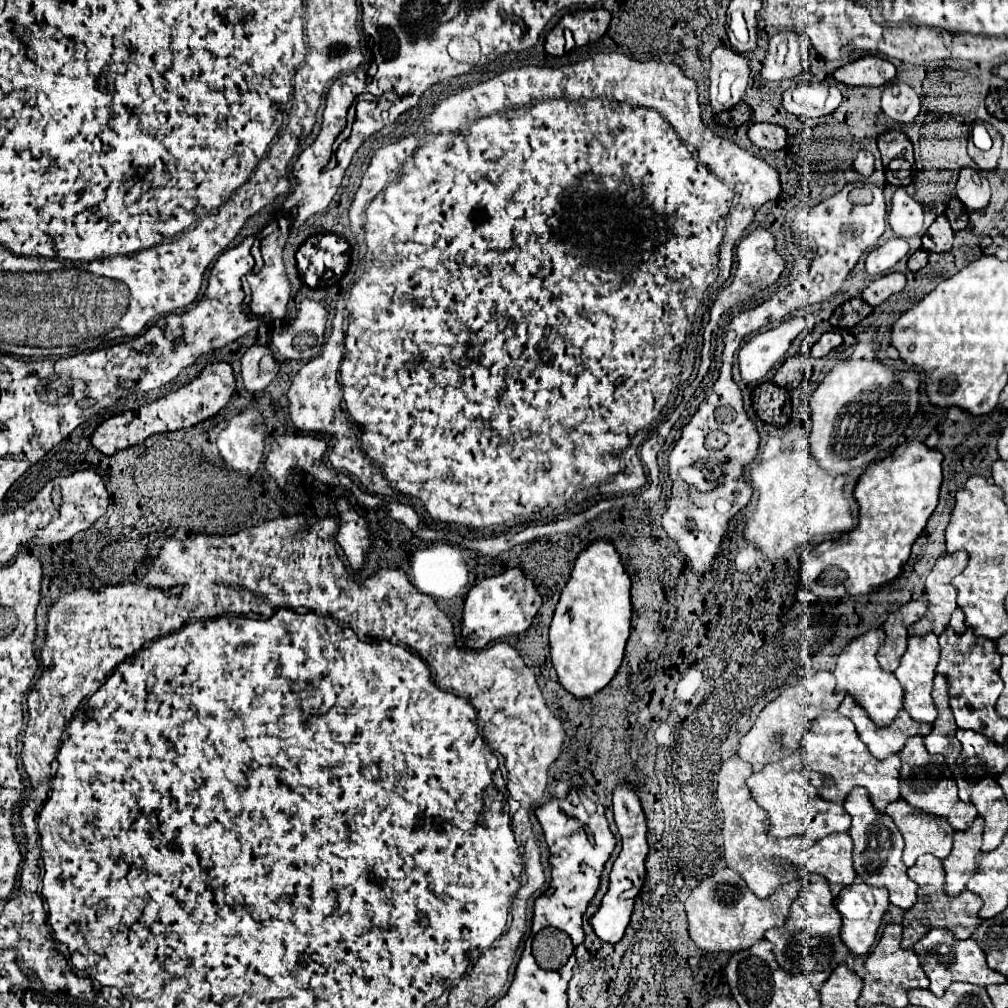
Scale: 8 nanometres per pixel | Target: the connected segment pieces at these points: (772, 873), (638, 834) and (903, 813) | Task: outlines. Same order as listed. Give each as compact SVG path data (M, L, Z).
M733 756L727 760L719 772L717 782L717 800L721 802L721 834L723 834L723 854L725 862L731 870L739 872L739 876L747 882L747 886L753 890L755 896L767 898L771 892L777 890L779 884L789 882L797 878L795 872L779 874L773 864L769 864L769 858L781 858L791 866L807 868L807 872L817 872L829 880L833 896L837 896L847 884L853 884L857 874L853 868L853 840L847 832L835 832L821 840L809 840L807 836L791 836L791 838L769 838L767 830L769 822L767 813L759 807L745 784L745 780L753 774L751 764L741 760L739 756Z
M623 784L623 786L617 786L615 792L613 792L613 812L615 812L615 824L617 824L617 830L621 834L621 842L623 842L623 848L621 848L621 854L617 856L615 864L613 864L613 870L611 870L611 884L609 884L609 890L601 902L601 908L597 910L597 914L593 918L589 918L589 924L593 926L595 934L603 940L603 942L609 942L609 944L617 944L623 934L625 934L625 928L631 920L631 912L633 912L633 904L635 904L635 888L641 890L643 888L643 882L645 882L645 856L647 856L647 850L649 850L649 844L647 844L647 824L645 824L645 814L643 814L643 808L641 808L641 802L633 790L633 786L629 784Z
M903 798L895 800L885 810L897 824L905 838L903 862L905 866L915 864L921 854L935 854L941 860L949 856L953 846L953 828L941 816L929 816L917 808L911 808Z

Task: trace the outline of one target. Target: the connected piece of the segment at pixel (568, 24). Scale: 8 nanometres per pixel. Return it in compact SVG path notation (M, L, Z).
M593 8L593 10L577 10L569 12L561 18L559 30L569 28L575 44L585 46L589 42L597 42L605 32L611 22L611 14L603 8Z

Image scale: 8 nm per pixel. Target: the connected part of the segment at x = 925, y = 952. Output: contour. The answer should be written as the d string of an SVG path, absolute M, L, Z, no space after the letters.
M933 928L929 930L915 946L913 946L915 954L919 956L919 962L921 962L921 968L925 970L925 974L929 976L931 984L929 984L929 990L935 994L935 996L941 996L947 986L955 980L961 980L961 982L971 982L971 984L977 984L977 986L989 986L989 984L1001 984L1005 982L1005 976L999 974L999 972L993 972L989 966L987 966L987 960L985 960L985 954L983 950L979 948L979 944L975 940L957 940L955 942L955 936L953 932L949 930L939 930L939 928Z

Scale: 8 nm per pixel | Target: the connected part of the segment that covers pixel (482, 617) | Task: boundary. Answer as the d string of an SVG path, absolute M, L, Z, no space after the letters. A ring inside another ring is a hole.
M511 568L505 574L485 578L483 582L479 582L469 590L463 604L461 634L465 638L465 644L471 650L477 650L477 648L485 648L497 638L521 634L531 626L539 608L541 608L541 596L535 590L533 582L525 578L519 568Z

